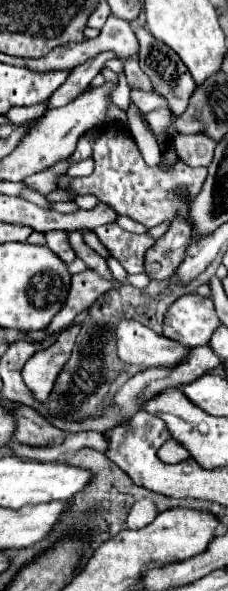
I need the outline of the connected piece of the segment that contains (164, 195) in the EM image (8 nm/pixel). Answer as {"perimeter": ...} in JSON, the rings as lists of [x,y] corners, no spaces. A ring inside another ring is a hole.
{"perimeter":[[[109,126],[97,140],[93,148],[93,160],[95,170],[87,178],[73,178],[69,180],[63,176],[59,180],[61,188],[73,188],[77,194],[93,194],[97,200],[109,204],[117,214],[129,216],[135,222],[141,222],[145,228],[153,228],[165,220],[173,220],[175,214],[181,214],[187,218],[189,202],[199,194],[205,178],[207,168],[191,168],[183,164],[181,160],[171,166],[169,170],[163,170],[161,166],[149,168],[143,160],[143,156],[137,150],[137,144],[131,136],[121,132],[117,126]],[[185,186],[189,190],[189,200],[181,202],[177,198],[177,188]]]}

